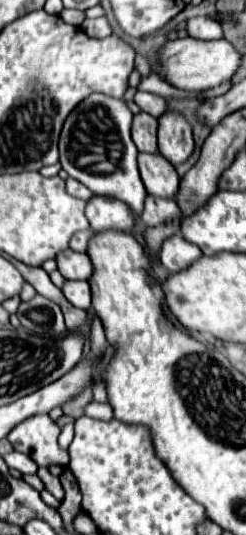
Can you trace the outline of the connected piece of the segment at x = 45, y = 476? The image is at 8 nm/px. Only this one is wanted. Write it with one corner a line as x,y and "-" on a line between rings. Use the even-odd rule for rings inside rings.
40,468
40,470
38,470
38,476
40,476
42,482
46,484
46,490
50,490
50,492
54,494
54,498
61,502
64,498
64,488
62,487
60,479
50,474
48,468

